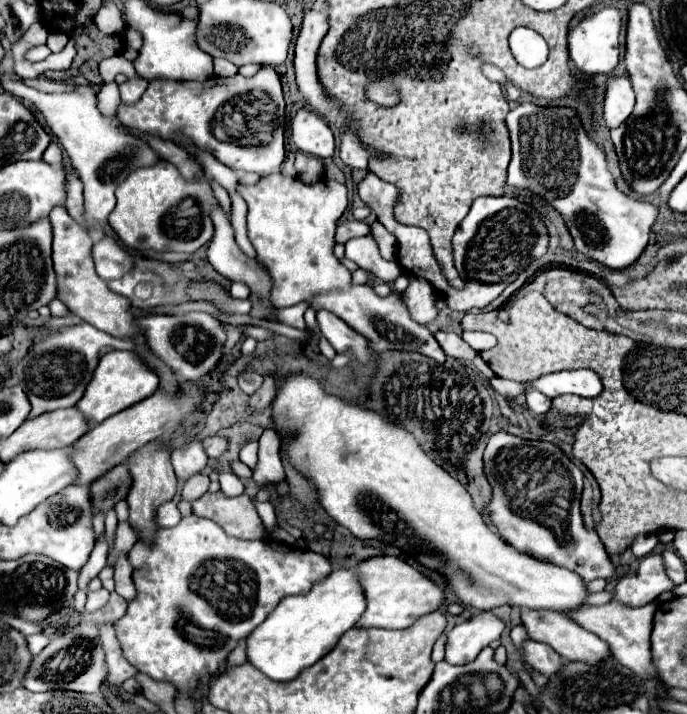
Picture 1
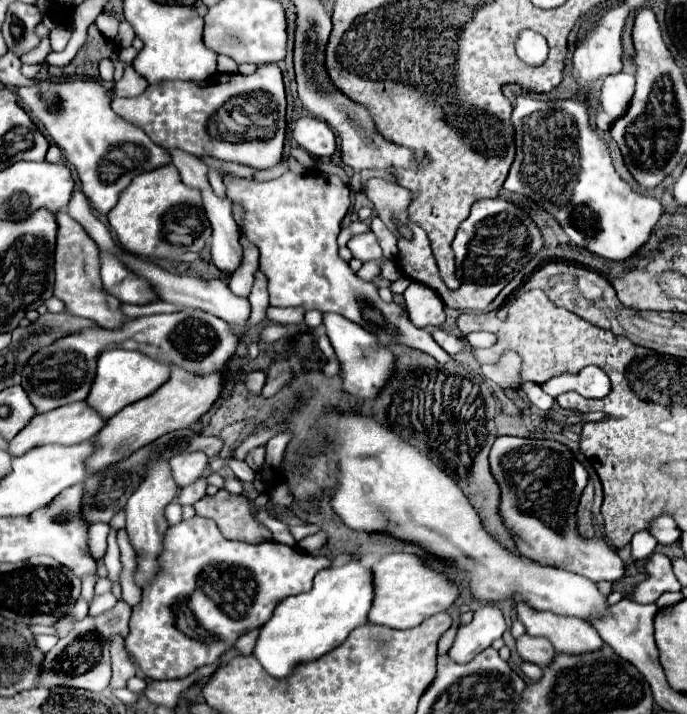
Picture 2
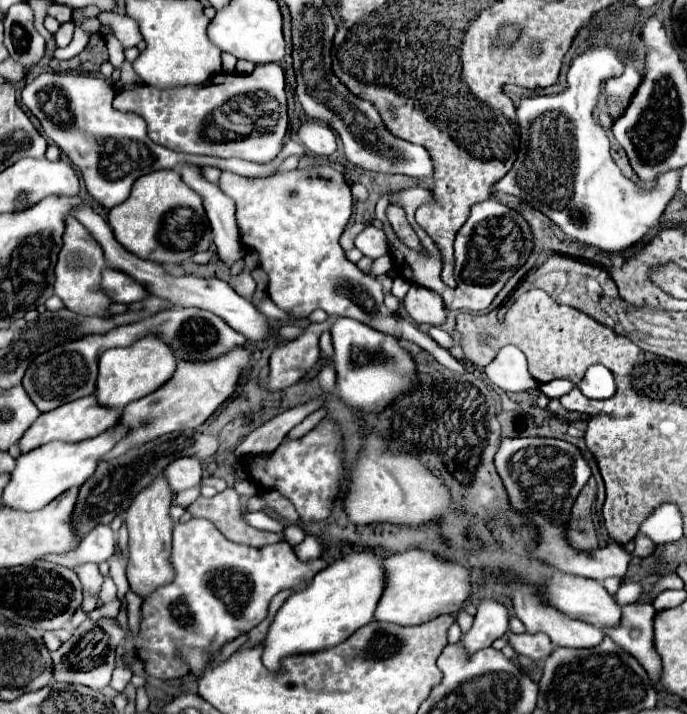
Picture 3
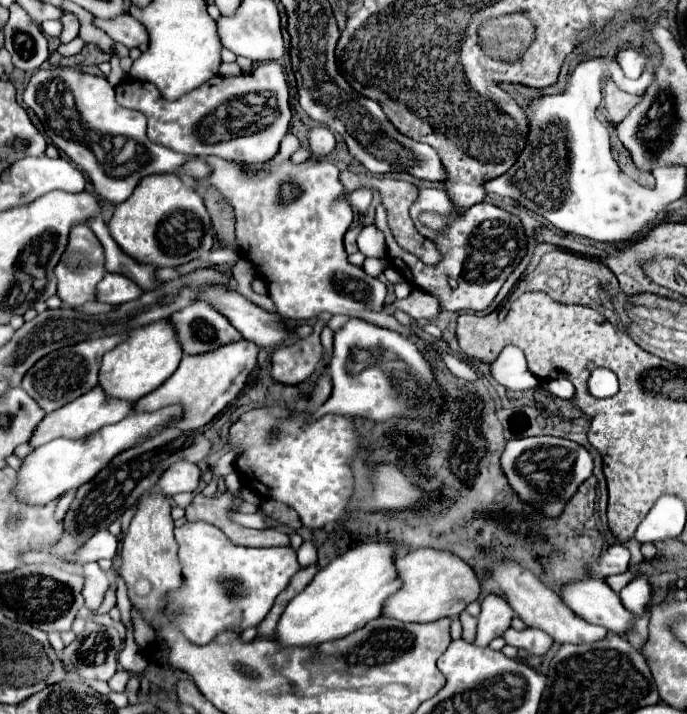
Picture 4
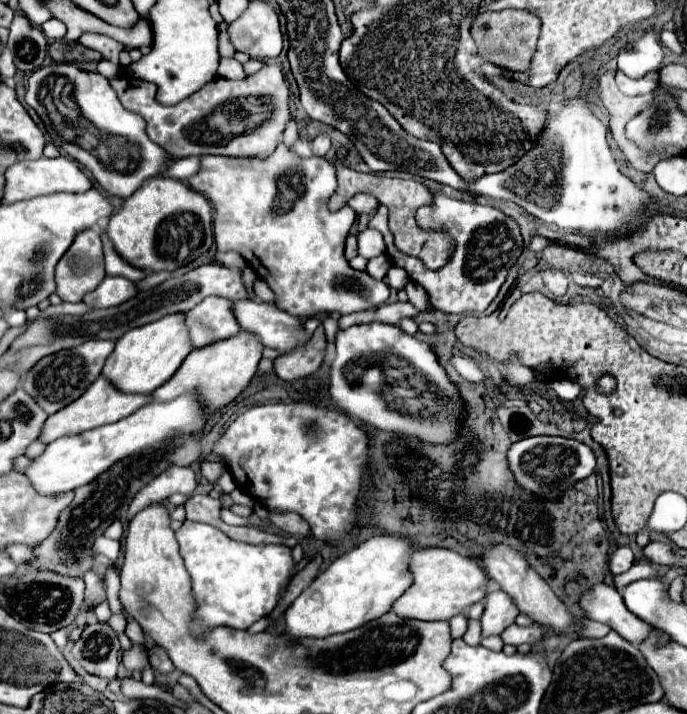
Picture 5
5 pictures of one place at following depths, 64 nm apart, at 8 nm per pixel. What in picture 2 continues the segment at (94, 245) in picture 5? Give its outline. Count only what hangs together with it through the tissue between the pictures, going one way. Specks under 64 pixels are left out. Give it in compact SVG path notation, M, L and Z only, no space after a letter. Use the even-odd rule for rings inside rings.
M58 210L54 216L56 216L56 224L58 224L56 250L54 250L54 270L56 270L54 296L60 298L66 304L66 310L74 316L88 318L88 320L96 322L100 328L106 328L106 330L122 328L122 324L126 320L126 316L120 310L122 302L116 300L114 296L110 296L102 288L96 242L64 210Z

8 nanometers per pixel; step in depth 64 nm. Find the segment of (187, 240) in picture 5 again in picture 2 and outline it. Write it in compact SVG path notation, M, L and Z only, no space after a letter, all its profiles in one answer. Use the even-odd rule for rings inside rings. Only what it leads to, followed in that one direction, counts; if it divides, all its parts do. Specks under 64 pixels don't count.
M172 164L134 176L128 188L120 192L118 204L108 212L108 222L128 252L148 258L174 258L184 252L200 252L212 234L200 190L182 184Z

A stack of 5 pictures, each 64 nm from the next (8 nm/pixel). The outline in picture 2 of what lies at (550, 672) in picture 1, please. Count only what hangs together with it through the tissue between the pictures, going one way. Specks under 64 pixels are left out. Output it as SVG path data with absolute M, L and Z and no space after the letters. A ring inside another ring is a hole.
M528 634L520 636L520 640L516 640L516 650L518 654L532 664L538 664L540 668L546 668L552 664L552 660L556 658L556 650L552 648L552 644L544 638L532 638Z

